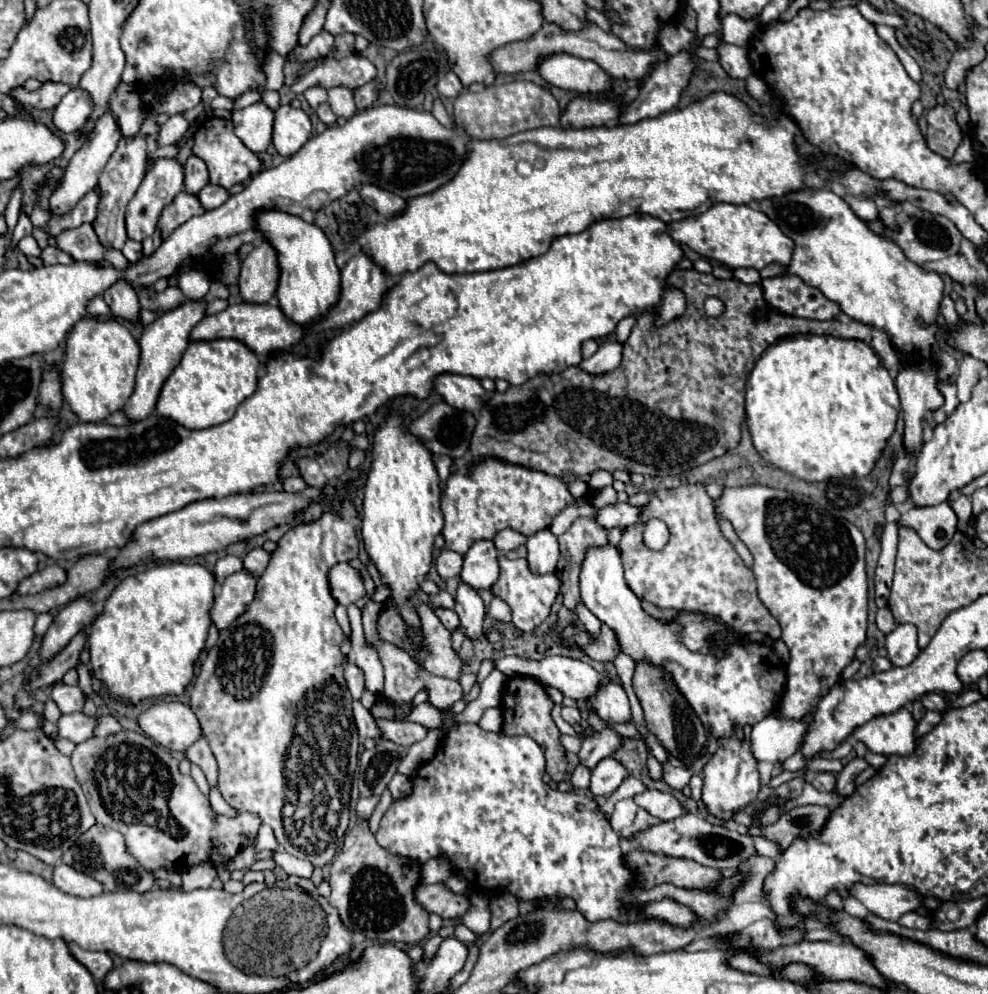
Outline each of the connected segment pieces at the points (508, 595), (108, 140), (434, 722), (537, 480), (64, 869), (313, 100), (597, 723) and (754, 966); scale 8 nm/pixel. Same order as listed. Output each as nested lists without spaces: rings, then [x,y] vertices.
[[[503,554],[499,556],[499,570],[499,580],[491,586],[493,596],[499,596],[503,602],[507,602],[507,606],[511,608],[511,622],[517,630],[531,632],[549,616],[555,596],[559,592],[559,578],[555,574],[533,574],[527,560],[509,560]]]
[[[103,114],[103,116],[95,122],[95,126],[93,126],[91,134],[87,136],[85,144],[83,144],[83,146],[75,152],[75,156],[69,160],[67,170],[65,170],[65,176],[63,176],[63,182],[61,182],[61,184],[53,190],[53,194],[51,194],[51,200],[49,200],[49,204],[51,204],[51,214],[65,214],[65,212],[69,212],[69,210],[75,206],[75,202],[79,202],[89,190],[93,190],[93,188],[97,186],[99,174],[103,172],[107,160],[109,160],[111,154],[115,152],[117,142],[121,140],[121,136],[123,136],[123,134],[121,134],[119,122],[117,122],[117,118],[115,118],[113,114]]]
[[[423,702],[421,706],[417,706],[409,716],[405,716],[405,720],[413,720],[413,722],[419,722],[423,724],[425,728],[437,728],[443,724],[443,714],[431,706],[429,702]]]
[[[455,460],[457,470],[445,482],[441,496],[441,510],[445,526],[441,530],[445,548],[457,554],[465,554],[473,542],[491,540],[499,530],[511,528],[525,536],[533,536],[539,530],[551,526],[555,514],[577,500],[567,490],[567,484],[559,476],[535,472],[531,468],[519,468],[517,464],[503,464],[503,460]]]
[[[59,864],[53,872],[53,884],[71,896],[81,896],[81,898],[91,898],[91,896],[99,896],[103,894],[103,884],[99,884],[95,878],[85,876],[81,872],[77,872],[75,868],[67,866],[67,864]]]
[[[315,86],[315,88],[309,88],[305,90],[305,98],[309,102],[309,106],[315,110],[319,104],[323,104],[327,100],[327,90],[321,88],[321,86]]]
[[[589,712],[589,726],[595,730],[595,734],[583,738],[579,750],[579,764],[593,770],[599,760],[607,758],[621,744],[621,736],[605,728],[605,722],[595,712]]]
[[[745,950],[743,954],[731,956],[731,958],[729,958],[729,964],[731,964],[733,968],[741,970],[741,972],[753,972],[753,974],[763,974],[763,976],[771,974],[771,968],[769,968],[769,966],[761,964],[759,960],[755,960],[755,958],[753,958],[751,954],[747,954],[747,952],[749,952],[749,950]]]

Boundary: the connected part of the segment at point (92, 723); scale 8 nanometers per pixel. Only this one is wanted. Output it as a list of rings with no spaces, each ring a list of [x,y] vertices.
[[[75,712],[75,714],[63,714],[61,720],[57,722],[59,726],[59,736],[67,738],[75,744],[89,740],[93,736],[93,730],[99,724],[99,714],[83,714],[83,712]]]

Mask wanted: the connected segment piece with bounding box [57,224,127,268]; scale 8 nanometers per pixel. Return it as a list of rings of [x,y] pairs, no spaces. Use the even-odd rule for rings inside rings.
[[[83,224],[75,230],[61,232],[57,236],[57,246],[63,252],[71,254],[75,260],[93,260],[93,262],[103,260],[103,262],[107,262],[115,268],[125,268],[127,266],[127,258],[115,248],[105,248],[99,242],[93,226],[89,226],[89,224]]]

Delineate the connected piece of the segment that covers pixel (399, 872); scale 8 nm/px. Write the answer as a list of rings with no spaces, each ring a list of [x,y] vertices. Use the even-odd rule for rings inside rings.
[[[363,818],[355,822],[351,832],[347,832],[343,848],[337,852],[333,860],[331,876],[329,876],[329,886],[331,886],[329,904],[339,910],[339,916],[349,930],[363,934],[367,940],[419,944],[423,938],[431,934],[429,912],[423,906],[419,906],[419,902],[415,900],[415,888],[419,886],[419,882],[421,882],[421,864],[417,860],[401,858],[381,848],[369,830],[369,820]]]

